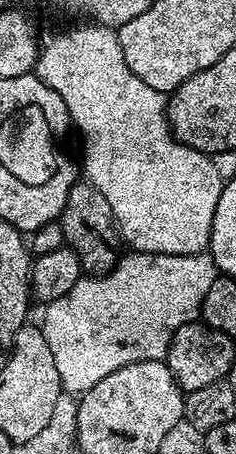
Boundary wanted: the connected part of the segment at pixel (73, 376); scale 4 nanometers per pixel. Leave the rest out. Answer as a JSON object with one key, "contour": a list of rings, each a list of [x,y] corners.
{"contour":[[[132,250],[127,254],[121,255],[120,259],[116,262],[116,267],[111,272],[85,275],[76,283],[74,290],[70,290],[70,294],[58,298],[53,304],[49,304],[43,309],[44,321],[42,321],[42,327],[44,337],[50,346],[50,354],[54,354],[54,366],[58,366],[58,378],[60,379],[61,389],[65,393],[76,392],[75,394],[83,394],[89,392],[98,382],[102,382],[102,378],[106,378],[106,374],[114,374],[114,370],[118,370],[127,364],[133,364],[135,360],[164,360],[168,355],[168,347],[176,331],[184,324],[193,323],[200,316],[200,307],[206,298],[206,290],[210,290],[210,286],[214,286],[217,275],[218,269],[216,263],[214,262],[211,251],[208,250],[186,254],[185,256],[154,254],[153,252]]]}

